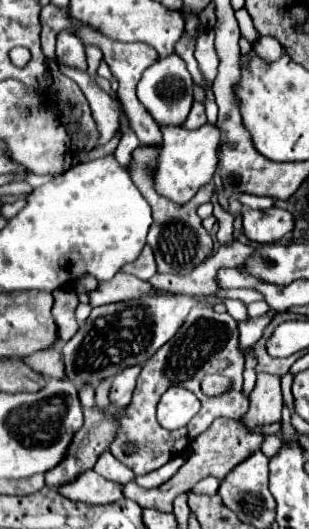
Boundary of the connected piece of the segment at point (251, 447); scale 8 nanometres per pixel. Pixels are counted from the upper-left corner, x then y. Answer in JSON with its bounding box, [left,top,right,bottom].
[123,418,264,510]

